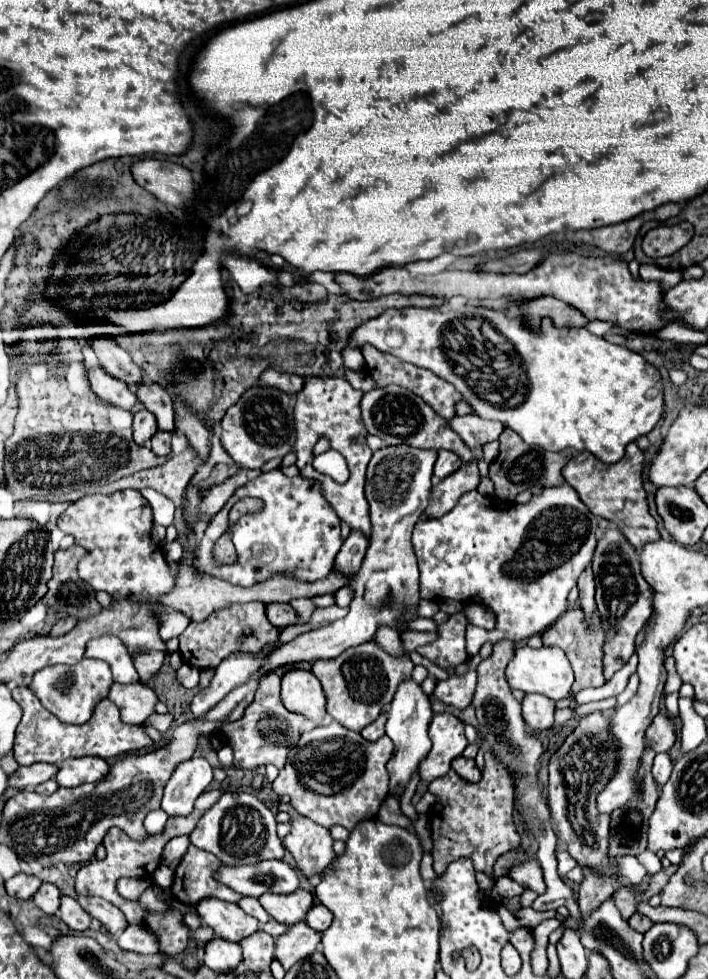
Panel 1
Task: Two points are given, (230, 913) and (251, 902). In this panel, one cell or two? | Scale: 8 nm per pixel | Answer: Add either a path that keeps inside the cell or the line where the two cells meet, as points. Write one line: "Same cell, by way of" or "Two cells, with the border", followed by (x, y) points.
Two cells, with the border (239, 904), (239, 907), (247, 915), (255, 917), (261, 925)

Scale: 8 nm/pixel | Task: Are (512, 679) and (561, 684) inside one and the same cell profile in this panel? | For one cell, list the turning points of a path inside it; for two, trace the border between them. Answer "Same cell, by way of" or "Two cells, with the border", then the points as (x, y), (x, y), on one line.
Same cell, by way of (537, 675)

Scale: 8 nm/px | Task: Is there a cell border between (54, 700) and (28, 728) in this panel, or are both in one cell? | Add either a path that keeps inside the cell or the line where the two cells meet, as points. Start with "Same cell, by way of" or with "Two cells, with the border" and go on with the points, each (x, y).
Two cells, with the border (29, 686), (29, 689), (40, 699), (43, 707), (63, 723), (86, 723), (91, 718), (95, 705), (100, 703), (101, 699), (107, 698)

